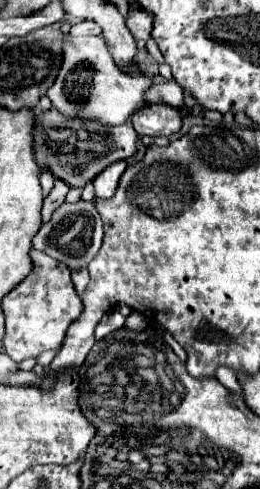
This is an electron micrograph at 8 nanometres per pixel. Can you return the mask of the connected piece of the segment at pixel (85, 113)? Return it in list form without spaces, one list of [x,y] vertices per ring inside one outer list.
[[[66,35],[62,57],[64,63],[46,95],[52,105],[66,117],[80,115],[80,119],[98,119],[104,125],[118,125],[126,121],[136,109],[140,109],[144,91],[152,85],[152,79],[148,79],[142,71],[138,77],[134,77],[134,73],[122,73],[114,65],[102,37]]]

